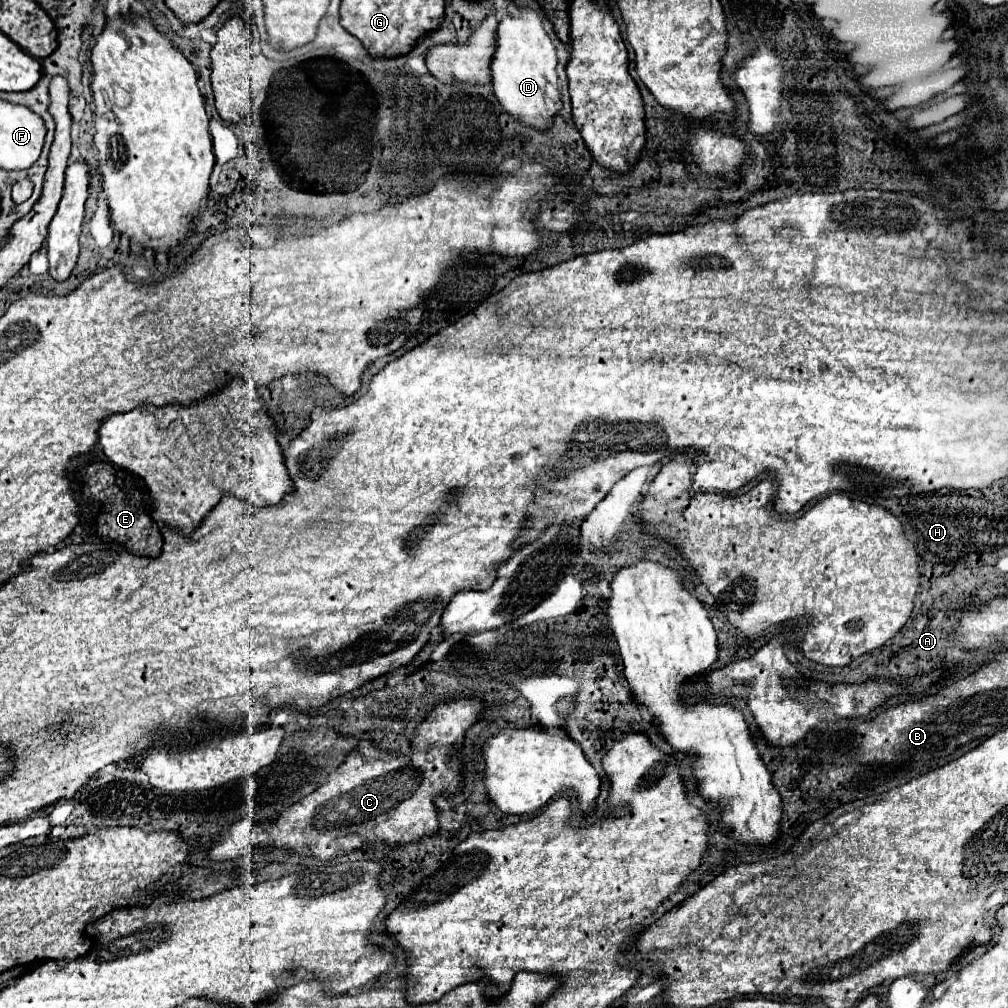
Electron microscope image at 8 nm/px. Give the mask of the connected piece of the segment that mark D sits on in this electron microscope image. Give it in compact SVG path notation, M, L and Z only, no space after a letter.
M522 8L520 16L504 16L498 24L496 54L492 60L494 94L506 114L534 130L548 130L562 110L562 96L556 74L556 50L544 32L540 16Z

